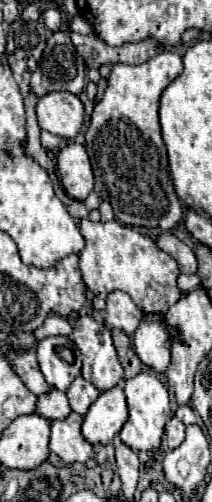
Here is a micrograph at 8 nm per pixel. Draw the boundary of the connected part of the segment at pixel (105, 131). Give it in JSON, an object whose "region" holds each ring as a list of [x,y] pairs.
{"region":[[[161,51],[141,65],[115,63],[105,93],[95,103],[85,149],[95,171],[95,191],[103,201],[109,199],[115,219],[123,225],[167,233],[183,217],[159,127],[159,97],[181,71],[181,57],[173,51]]]}

